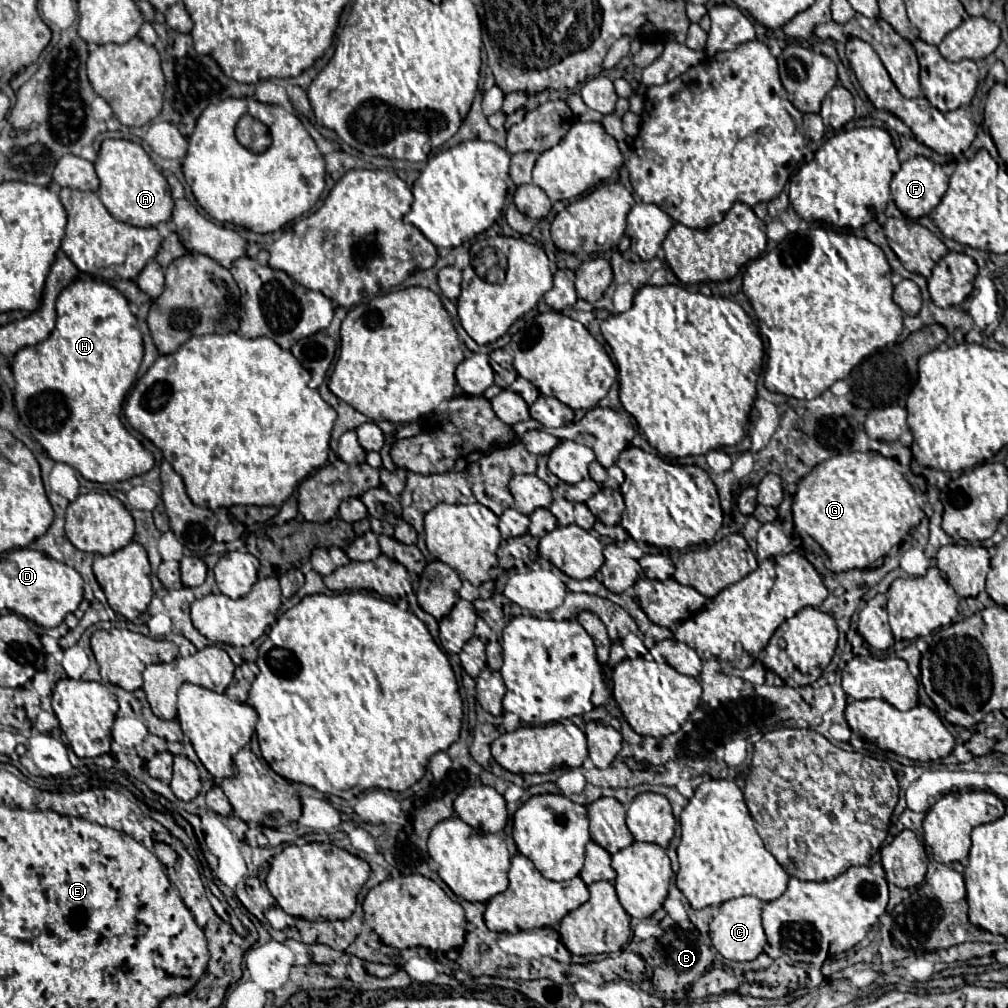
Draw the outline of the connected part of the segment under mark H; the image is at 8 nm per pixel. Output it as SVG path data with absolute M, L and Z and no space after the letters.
M75 280L57 298L57 326L51 336L33 348L21 348L13 360L15 402L21 420L31 426L33 438L55 462L73 466L91 482L121 482L149 472L155 458L133 438L121 422L121 406L137 378L143 360L143 342L137 318L117 288L103 280Z

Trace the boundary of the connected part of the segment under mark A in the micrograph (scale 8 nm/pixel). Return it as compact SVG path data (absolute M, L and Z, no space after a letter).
M105 140L101 144L95 170L101 180L97 196L115 220L137 228L151 228L171 220L173 198L169 184L139 144L129 140Z

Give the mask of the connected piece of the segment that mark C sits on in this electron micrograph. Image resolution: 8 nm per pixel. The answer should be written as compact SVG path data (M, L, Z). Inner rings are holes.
M755 896L733 898L715 908L715 916L709 924L709 936L711 936L713 946L723 958L747 962L747 960L755 960L763 952L767 938L761 926L761 910L763 910L763 902Z

